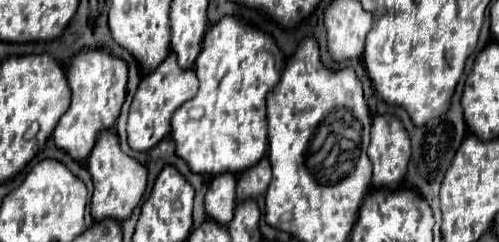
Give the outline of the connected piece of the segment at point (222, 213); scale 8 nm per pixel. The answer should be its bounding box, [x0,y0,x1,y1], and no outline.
[205,172,235,226]

